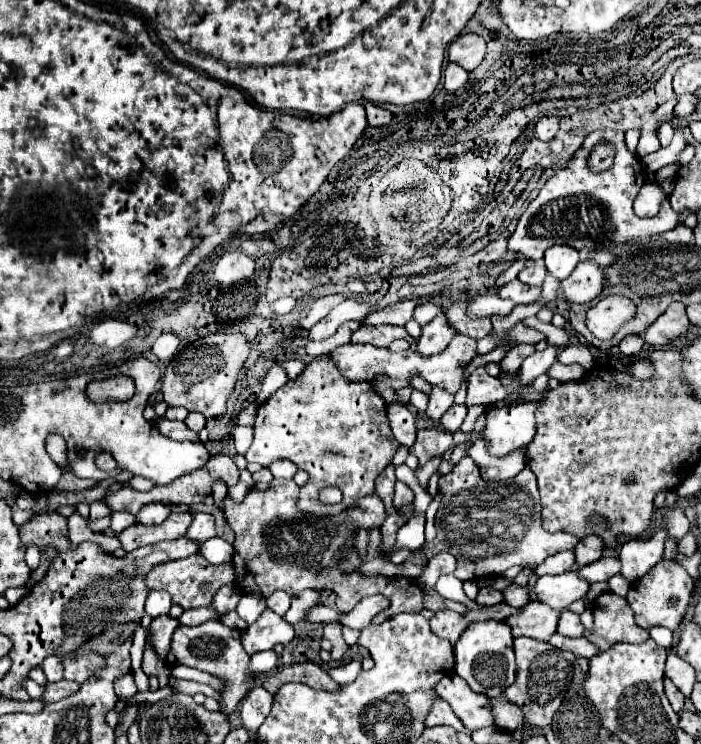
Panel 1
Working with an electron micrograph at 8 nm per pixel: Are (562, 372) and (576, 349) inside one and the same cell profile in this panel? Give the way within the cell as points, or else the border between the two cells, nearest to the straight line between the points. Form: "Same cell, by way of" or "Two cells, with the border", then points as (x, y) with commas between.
Two cells, with the border (556, 360), (559, 363), (563, 363), (563, 365), (579, 364), (581, 365), (581, 367), (584, 367), (588, 372)

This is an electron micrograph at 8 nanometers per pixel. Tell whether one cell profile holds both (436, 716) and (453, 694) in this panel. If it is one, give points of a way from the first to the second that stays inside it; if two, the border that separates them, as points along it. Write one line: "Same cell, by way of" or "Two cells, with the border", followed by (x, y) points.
Two cells, with the border (436, 696), (439, 696), (441, 699), (444, 699), (451, 706), (451, 709), (455, 712), (455, 715), (463, 722), (465, 731)

